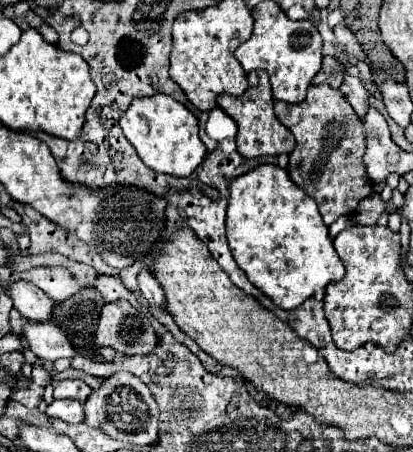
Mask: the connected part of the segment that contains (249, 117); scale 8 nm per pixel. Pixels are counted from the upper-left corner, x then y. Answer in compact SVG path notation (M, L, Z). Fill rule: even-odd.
M251 71L249 89L241 97L219 95L217 105L237 123L237 151L243 157L253 159L259 155L281 155L281 153L291 153L295 149L295 139L291 131L285 125L281 125L273 113L271 83L265 71Z

